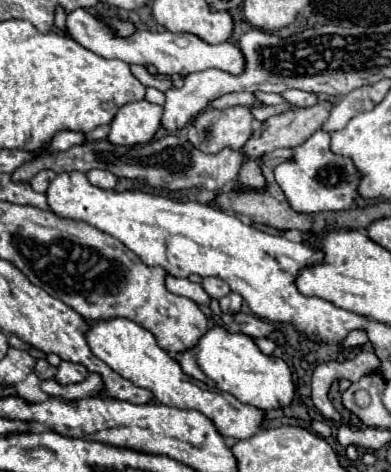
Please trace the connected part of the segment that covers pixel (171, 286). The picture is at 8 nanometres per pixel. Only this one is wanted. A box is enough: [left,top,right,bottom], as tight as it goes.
[166,277,210,305]

